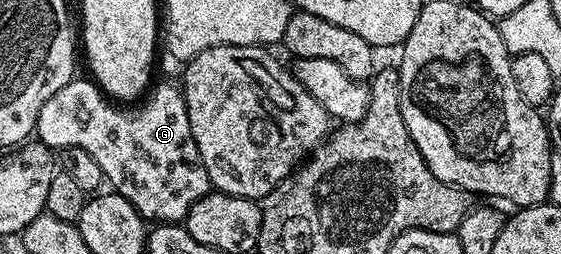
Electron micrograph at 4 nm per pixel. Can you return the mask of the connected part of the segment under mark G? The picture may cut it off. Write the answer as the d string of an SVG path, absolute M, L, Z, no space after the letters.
M78 76L69 82L64 90L49 98L44 108L40 108L37 129L40 134L42 130L41 142L53 147L55 151L61 152L70 146L84 148L84 152L88 152L88 156L92 156L92 160L100 164L100 172L109 189L124 196L124 200L128 200L128 204L136 208L142 219L151 223L181 223L188 216L192 204L211 193L210 177L200 160L200 152L192 136L192 124L188 124L188 108L181 85L174 83L173 86L170 82L162 82L159 86L158 83L151 85L141 100L125 108L119 108L93 81L85 82Z

